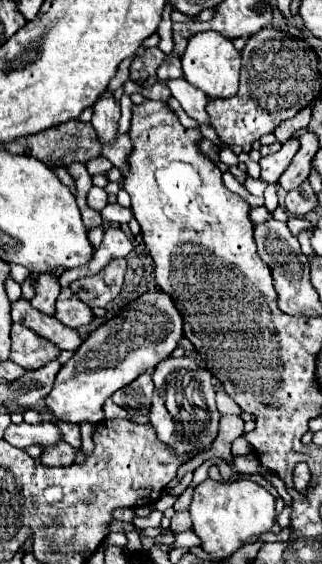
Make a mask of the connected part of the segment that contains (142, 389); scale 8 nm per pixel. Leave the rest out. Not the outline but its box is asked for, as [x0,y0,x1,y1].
[113,373,153,417]

